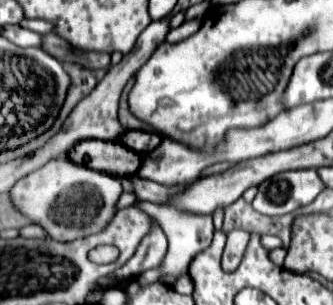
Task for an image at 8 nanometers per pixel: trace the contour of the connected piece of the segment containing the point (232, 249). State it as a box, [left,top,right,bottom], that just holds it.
[222,231,250,271]

